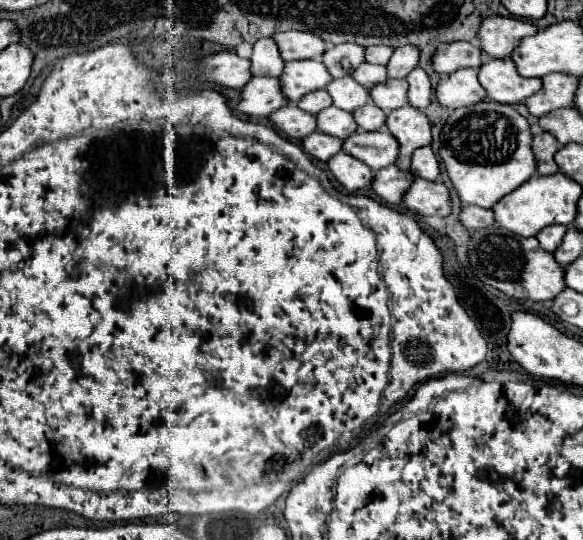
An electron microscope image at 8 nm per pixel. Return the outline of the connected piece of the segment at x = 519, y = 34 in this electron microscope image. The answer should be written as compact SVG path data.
M493 16L483 20L479 28L481 50L493 58L511 58L519 42L533 34L537 34L537 26L531 22Z

